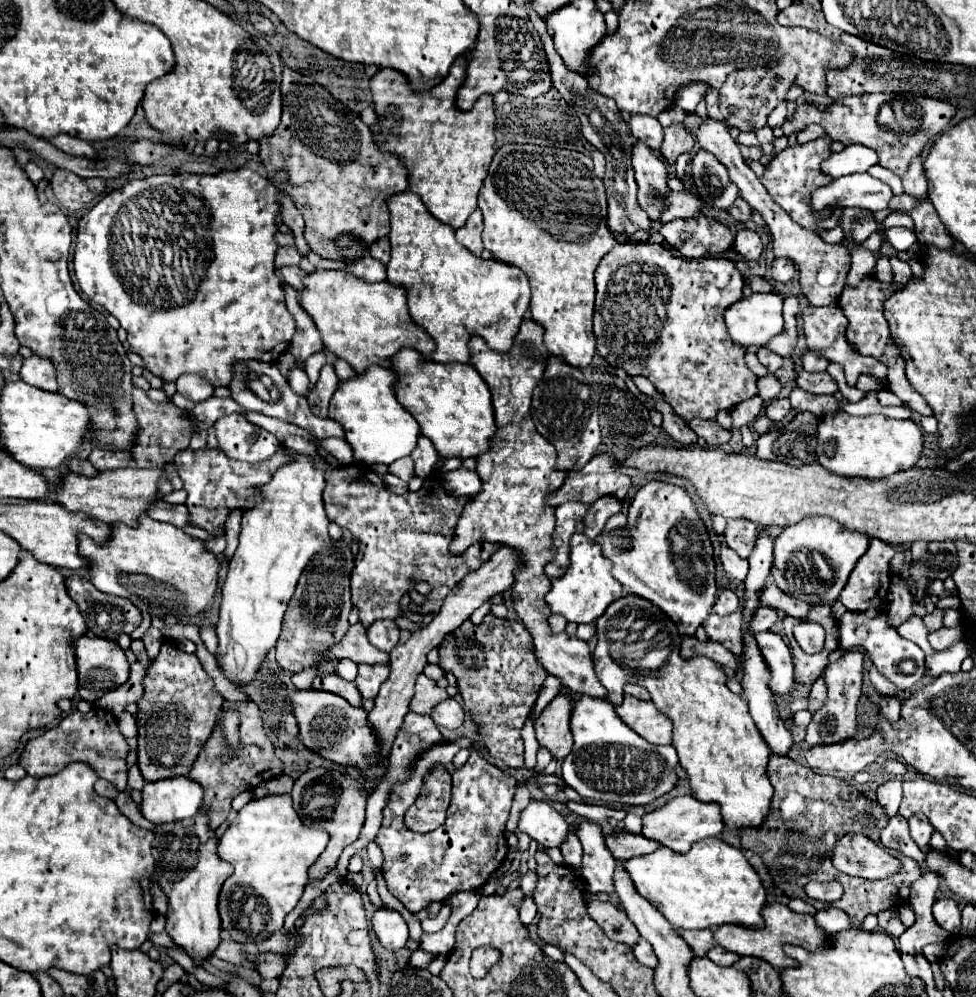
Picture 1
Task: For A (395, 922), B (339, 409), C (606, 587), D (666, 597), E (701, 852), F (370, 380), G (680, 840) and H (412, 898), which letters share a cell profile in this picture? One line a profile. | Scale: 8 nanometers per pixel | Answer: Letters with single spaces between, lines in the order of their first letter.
A
B F
C
D
E
G
H

